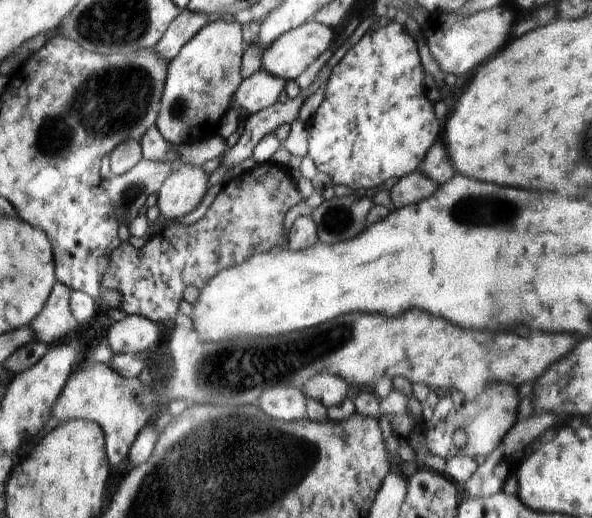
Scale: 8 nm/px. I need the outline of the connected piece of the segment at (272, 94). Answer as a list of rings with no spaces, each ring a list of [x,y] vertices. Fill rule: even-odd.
[[[259,69],[248,78],[243,79],[234,92],[233,108],[243,117],[250,116],[275,104],[279,94],[286,87],[286,80],[271,76],[269,72]]]

